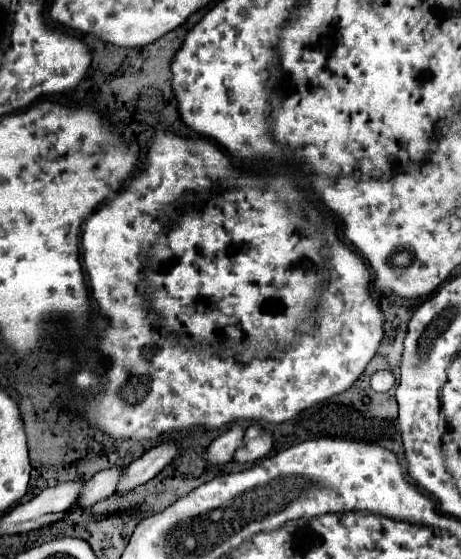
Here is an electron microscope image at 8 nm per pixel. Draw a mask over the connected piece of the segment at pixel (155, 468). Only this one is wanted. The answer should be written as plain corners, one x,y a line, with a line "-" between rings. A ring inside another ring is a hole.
162,443
158,447
152,447
140,459
136,459
128,467
124,467
124,471
120,473
120,479
118,479
116,495
124,495
124,493
144,485
146,481
156,477
176,455
178,455
178,447
174,443

